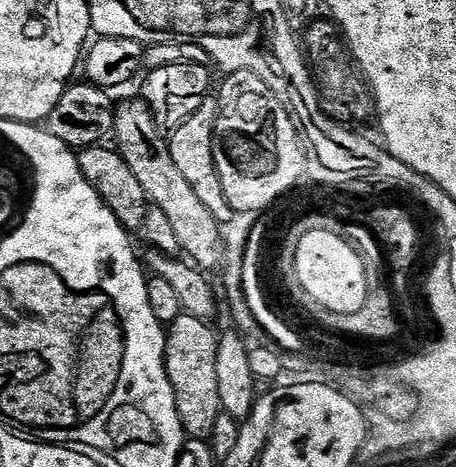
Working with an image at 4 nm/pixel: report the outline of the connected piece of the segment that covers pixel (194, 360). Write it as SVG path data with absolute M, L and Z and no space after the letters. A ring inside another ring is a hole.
M181 313L165 330L166 342L166 374L172 383L172 391L176 395L176 411L180 415L183 434L195 441L209 442L212 427L216 427L216 419L223 416L220 403L220 383L216 383L216 351L219 334L214 333L215 326L208 321L201 321L187 313Z

